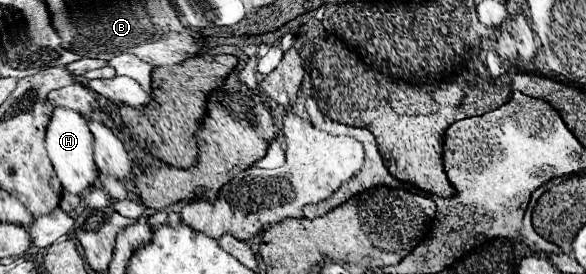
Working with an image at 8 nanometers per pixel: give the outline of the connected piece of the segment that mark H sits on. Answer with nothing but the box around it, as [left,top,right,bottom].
[46,107,98,195]

